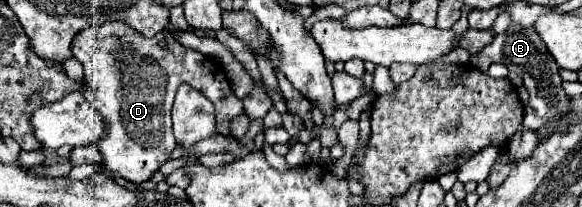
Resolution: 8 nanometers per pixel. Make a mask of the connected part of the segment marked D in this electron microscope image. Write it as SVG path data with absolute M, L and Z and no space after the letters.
M113 21L101 27L89 27L85 31L79 31L79 35L75 35L73 39L73 57L81 61L85 69L85 81L95 89L93 105L97 107L97 111L103 115L103 121L107 123L107 135L99 141L103 165L115 175L123 177L125 181L133 185L141 185L149 181L159 171L159 167L171 157L171 151L177 147L177 141L173 137L173 127L171 127L171 107L175 101L175 91L183 83L201 91L215 105L217 133L233 139L231 119L243 113L243 101L235 97L231 83L225 75L225 69L221 67L221 63L207 59L199 51L191 51L183 47L169 33L161 31L159 35L143 37L131 31L131 27L127 27L125 23Z

